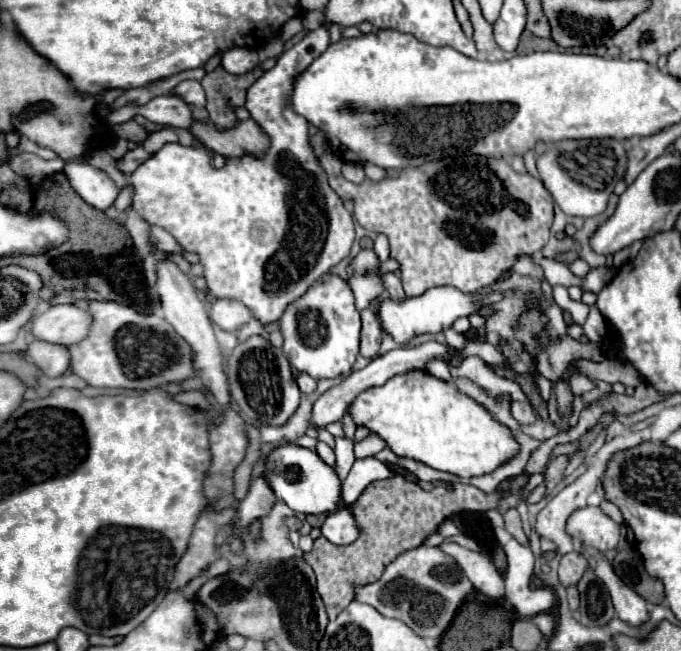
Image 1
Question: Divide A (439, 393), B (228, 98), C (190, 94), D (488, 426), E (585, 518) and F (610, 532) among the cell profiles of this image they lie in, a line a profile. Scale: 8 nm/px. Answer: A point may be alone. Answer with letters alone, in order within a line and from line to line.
A D
B
C
E F

